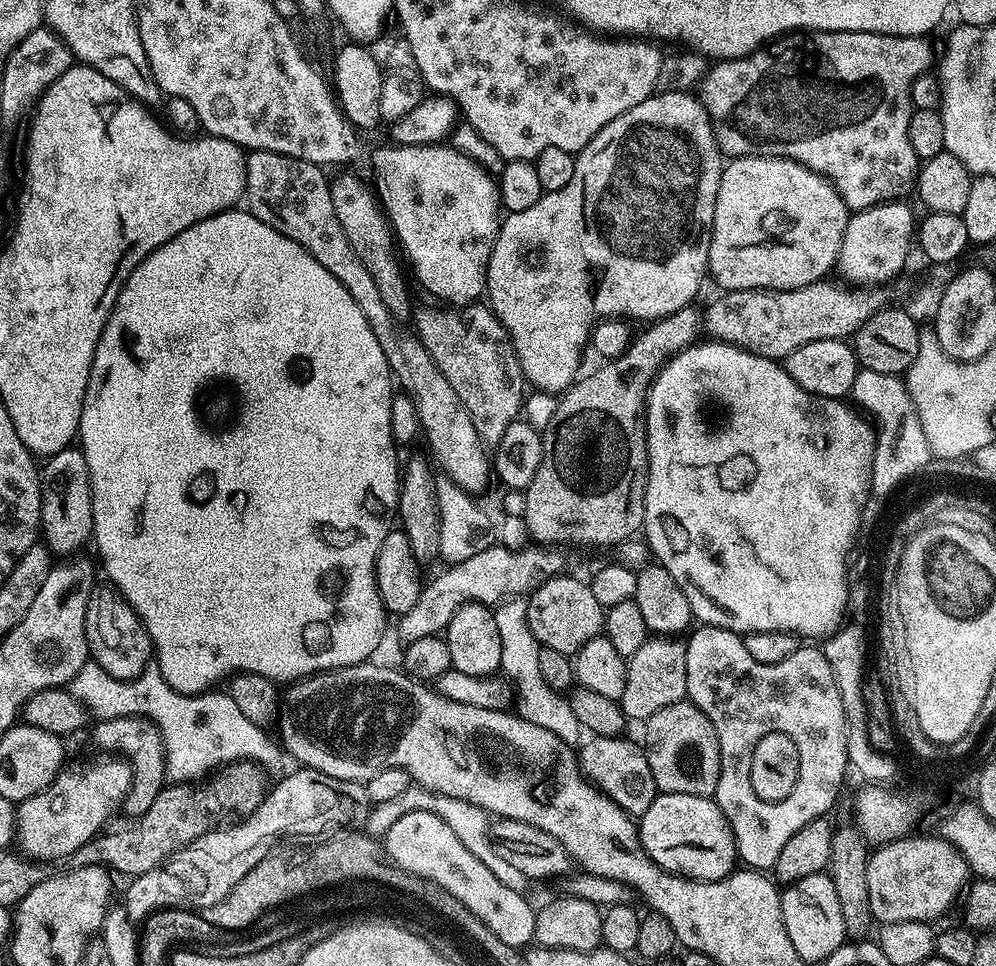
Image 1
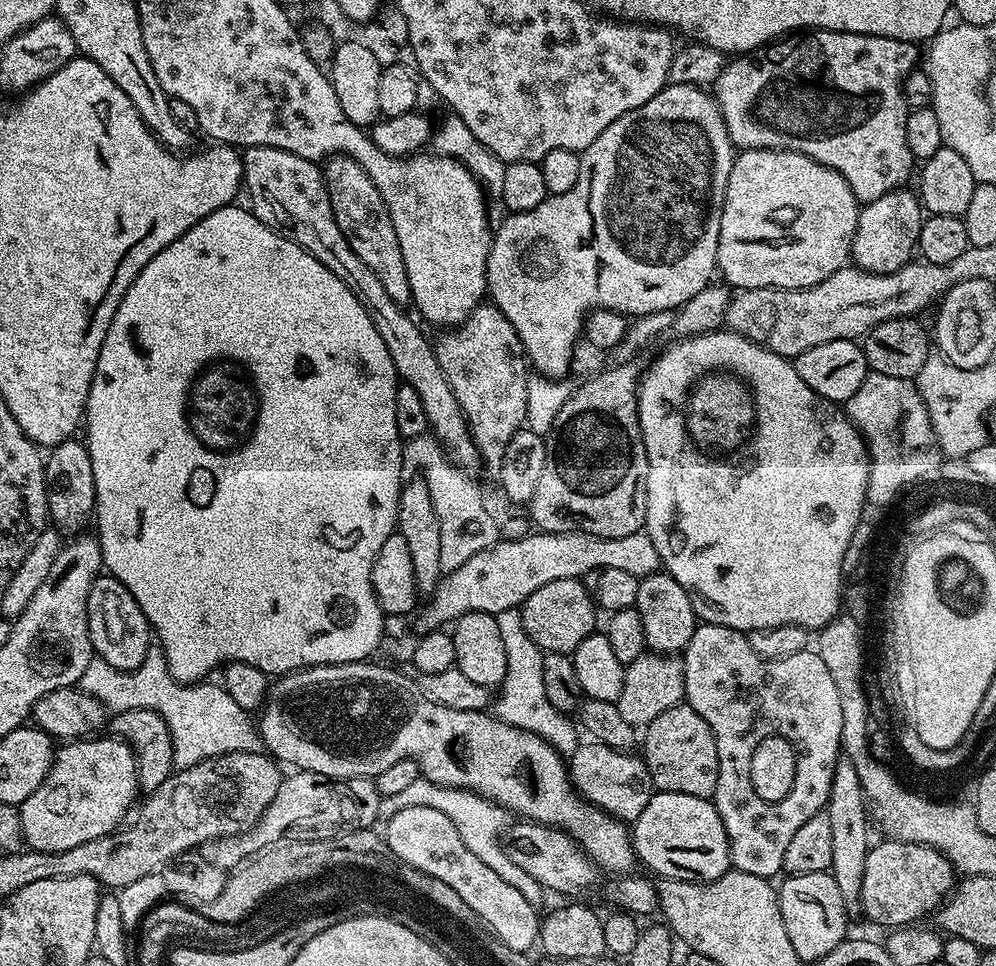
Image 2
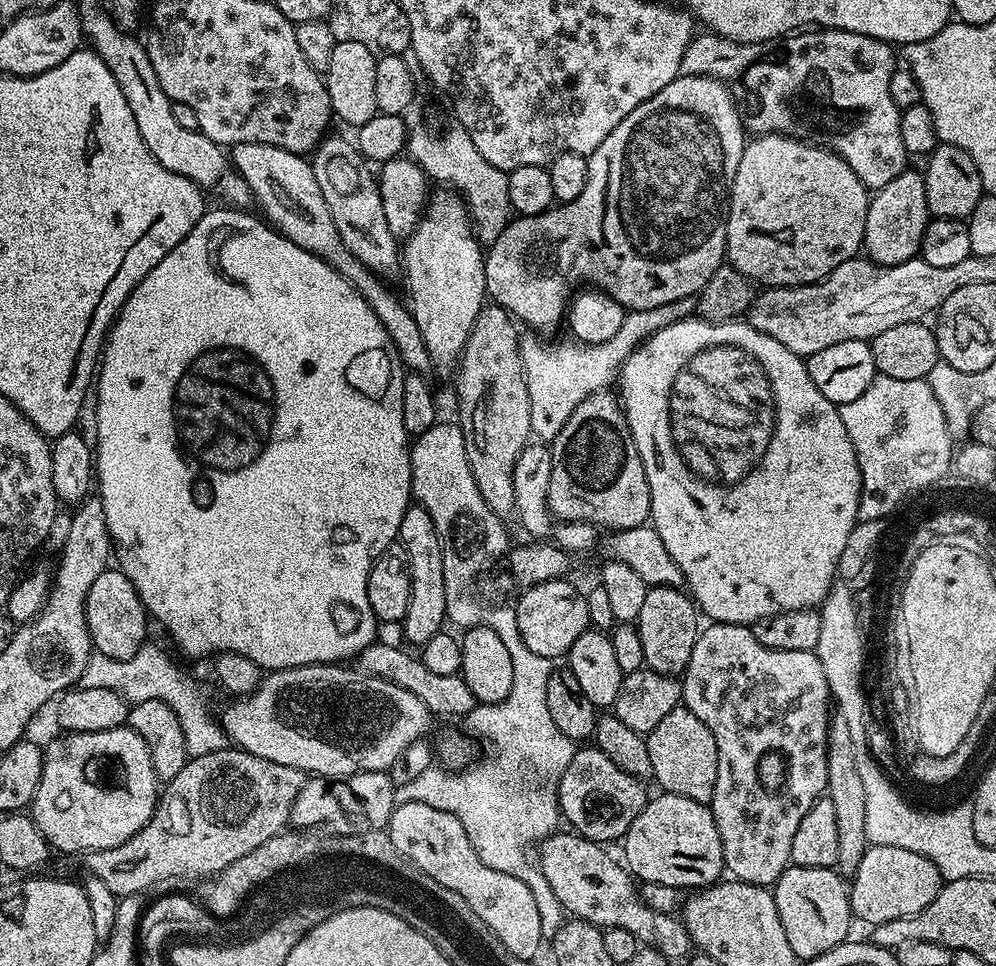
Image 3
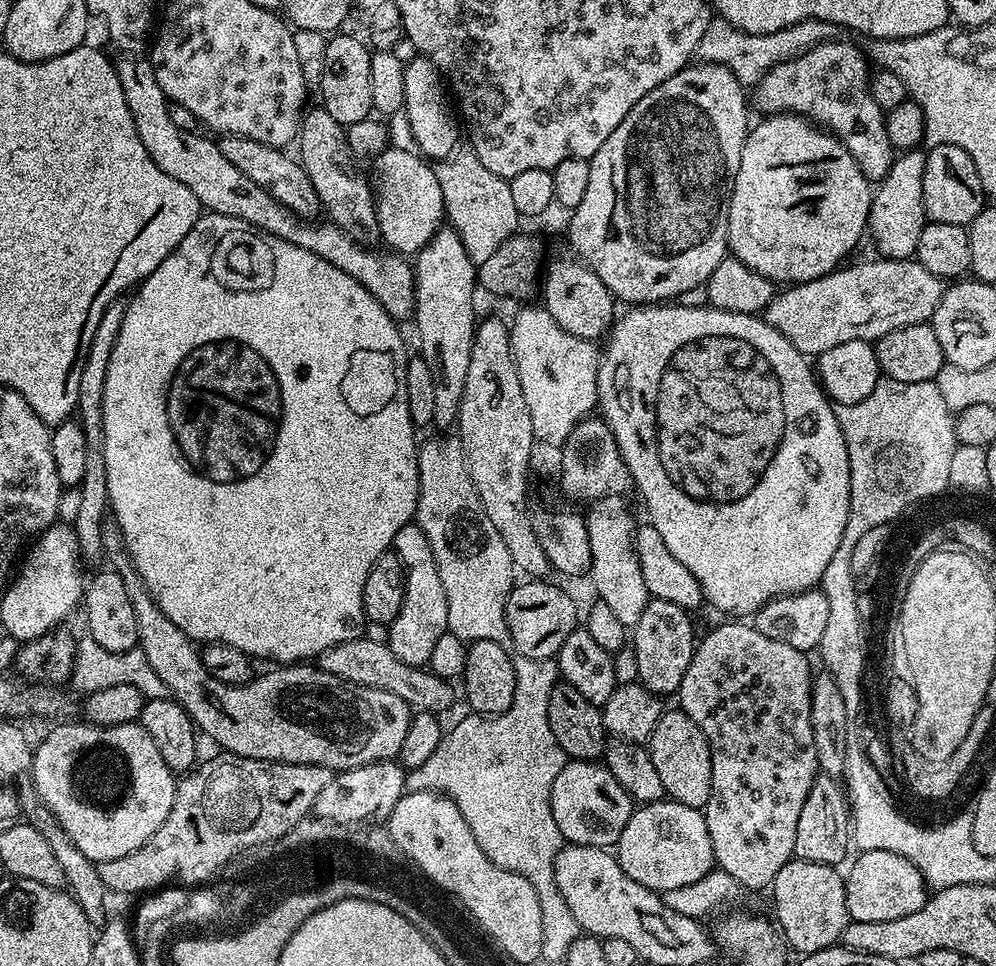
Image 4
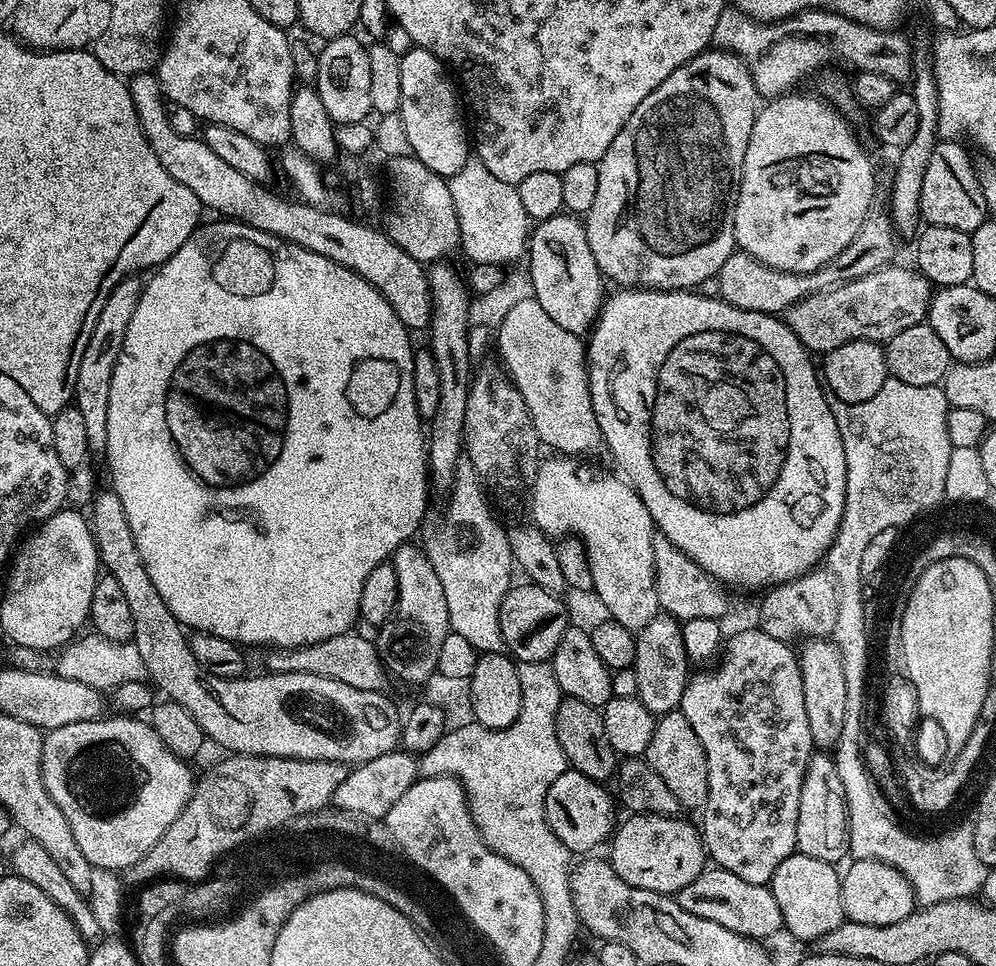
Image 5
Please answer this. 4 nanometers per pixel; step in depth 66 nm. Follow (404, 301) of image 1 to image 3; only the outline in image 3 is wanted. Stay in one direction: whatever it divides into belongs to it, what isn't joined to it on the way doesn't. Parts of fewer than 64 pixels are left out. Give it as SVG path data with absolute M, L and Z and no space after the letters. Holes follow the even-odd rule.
M325 135L310 156L314 179L322 189L326 206L330 206L330 218L334 218L338 234L354 258L361 260L381 278L399 277L402 272L402 248L397 236L390 234L390 226L386 223L386 210L382 210L382 194L377 177L369 161L364 159L351 139L343 140L340 136L332 135Z

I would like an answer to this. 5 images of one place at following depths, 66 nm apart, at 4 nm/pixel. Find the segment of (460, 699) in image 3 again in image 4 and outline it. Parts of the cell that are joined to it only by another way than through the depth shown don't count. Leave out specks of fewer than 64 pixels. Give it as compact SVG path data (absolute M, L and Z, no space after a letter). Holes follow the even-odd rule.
M361 638L342 642L318 657L318 667L326 674L334 674L346 682L354 682L358 686L370 686L378 690L390 690L390 694L398 694L409 709L417 712L434 712L444 714L452 704L452 687L449 681L435 676L427 667L402 662L388 648L383 639L368 640Z

